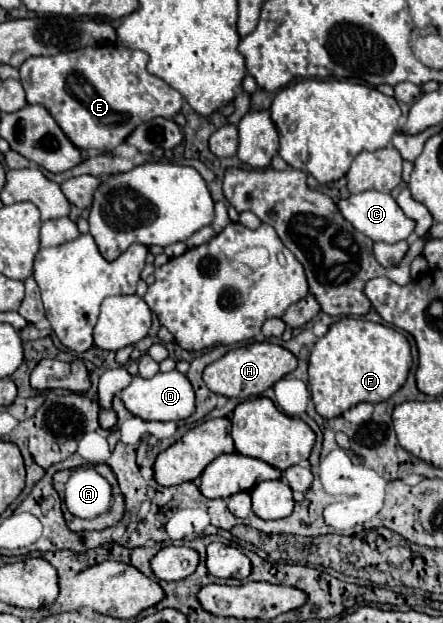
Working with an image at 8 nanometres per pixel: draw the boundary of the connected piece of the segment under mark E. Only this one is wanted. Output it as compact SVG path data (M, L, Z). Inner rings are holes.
M92 46L60 52L56 56L32 56L22 62L18 68L20 82L26 92L28 104L42 104L66 132L66 136L80 148L80 150L114 150L124 138L144 120L152 120L156 116L172 118L182 108L182 96L174 88L170 88L164 80L156 76L148 76L146 70L148 54L142 50L130 50L126 46Z

